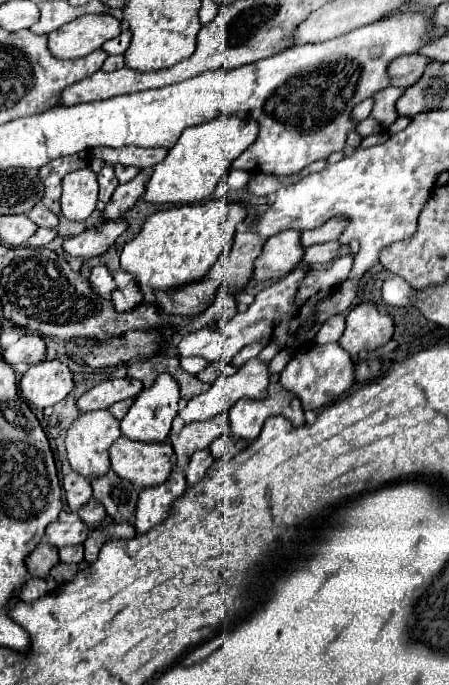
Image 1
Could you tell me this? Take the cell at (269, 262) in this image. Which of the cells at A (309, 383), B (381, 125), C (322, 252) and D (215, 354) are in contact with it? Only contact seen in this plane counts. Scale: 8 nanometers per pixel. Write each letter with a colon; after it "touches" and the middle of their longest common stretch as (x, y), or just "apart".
A: apart
B: apart
C: touches (302, 257)
D: touches (288, 273)

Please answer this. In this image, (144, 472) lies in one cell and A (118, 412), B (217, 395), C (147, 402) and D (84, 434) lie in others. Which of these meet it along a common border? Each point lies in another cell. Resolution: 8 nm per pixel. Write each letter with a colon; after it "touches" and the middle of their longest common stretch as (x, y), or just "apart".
A: apart
B: apart
C: touches (141, 441)
D: touches (108, 453)

